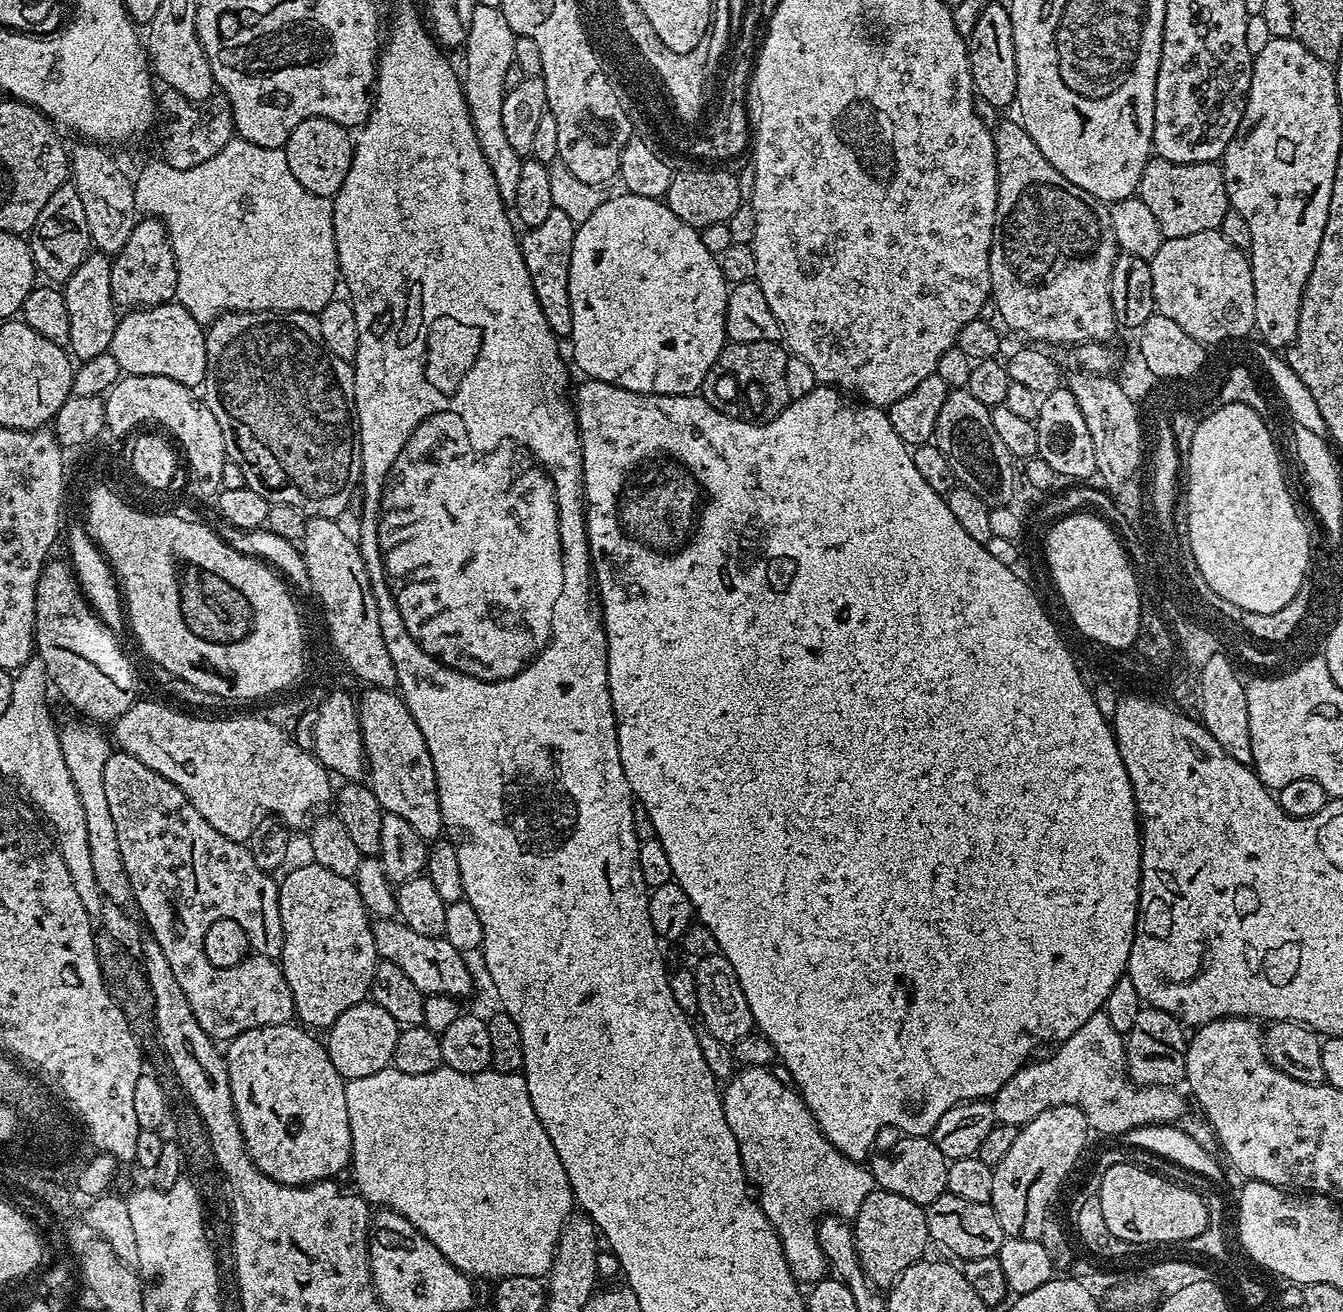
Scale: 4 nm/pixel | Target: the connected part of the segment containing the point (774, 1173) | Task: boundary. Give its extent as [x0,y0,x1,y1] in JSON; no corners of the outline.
[722,1067,877,1286]

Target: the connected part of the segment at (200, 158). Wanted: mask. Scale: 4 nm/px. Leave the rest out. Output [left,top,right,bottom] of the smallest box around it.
[158,87,236,170]

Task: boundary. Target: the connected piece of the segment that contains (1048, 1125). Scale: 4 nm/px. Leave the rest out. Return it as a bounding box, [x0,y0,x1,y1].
[992,1106,1090,1240]

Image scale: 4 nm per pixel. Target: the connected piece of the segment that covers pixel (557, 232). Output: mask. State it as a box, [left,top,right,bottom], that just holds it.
[520,207,577,338]

